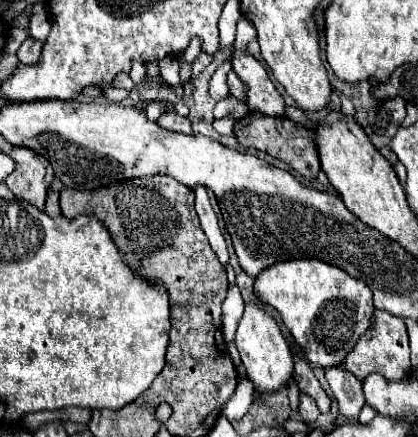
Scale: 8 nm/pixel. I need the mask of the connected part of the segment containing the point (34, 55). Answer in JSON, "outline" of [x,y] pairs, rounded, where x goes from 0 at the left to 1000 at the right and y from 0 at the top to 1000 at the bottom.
{"outline":[[[65,89],[65,94],[45,108],[45,117],[41,117],[45,140],[50,140],[50,144],[65,144],[65,149],[89,144],[89,140],[98,135],[98,117],[103,117],[98,108],[103,108],[103,98],[98,98],[98,94]]]}

